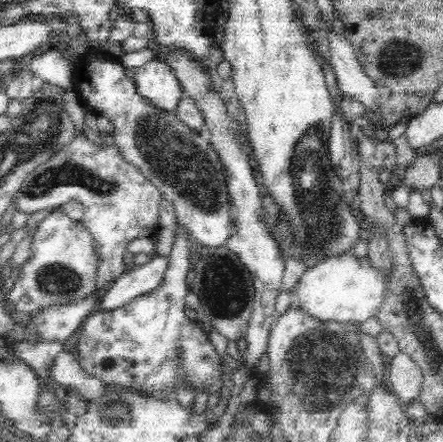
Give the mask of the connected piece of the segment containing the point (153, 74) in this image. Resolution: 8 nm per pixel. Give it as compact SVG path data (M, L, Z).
M159 58L137 68L133 82L135 82L137 94L141 94L145 100L149 100L151 106L159 110L175 112L175 108L181 102L183 86L177 74L173 72L173 68Z

